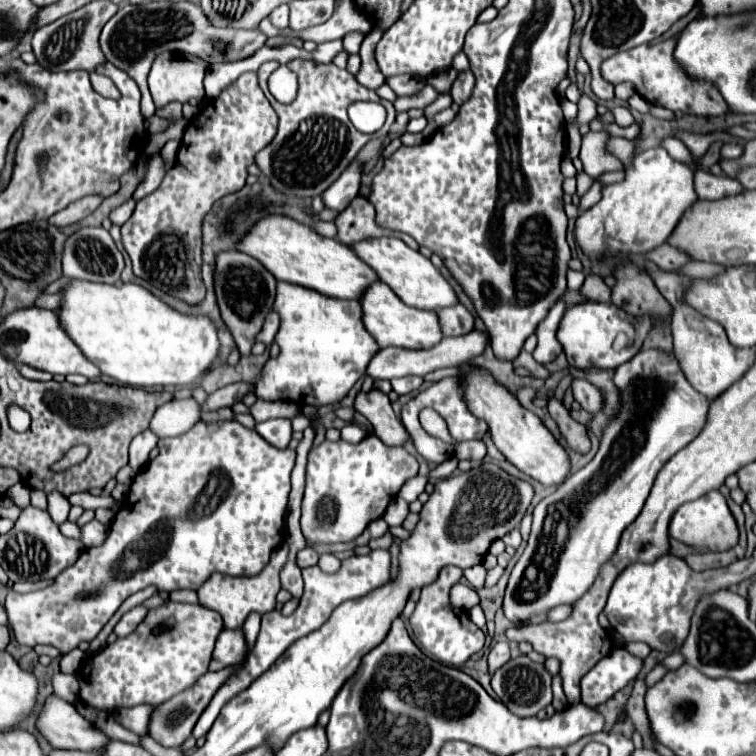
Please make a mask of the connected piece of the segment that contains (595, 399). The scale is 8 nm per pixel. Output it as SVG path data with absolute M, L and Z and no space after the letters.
M573 378L571 382L571 390L573 390L573 398L581 404L583 410L587 412L597 412L603 404L603 398L601 398L601 392L589 384L587 380L583 378Z

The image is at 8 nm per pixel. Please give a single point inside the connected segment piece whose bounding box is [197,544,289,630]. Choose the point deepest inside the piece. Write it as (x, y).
(234, 598)

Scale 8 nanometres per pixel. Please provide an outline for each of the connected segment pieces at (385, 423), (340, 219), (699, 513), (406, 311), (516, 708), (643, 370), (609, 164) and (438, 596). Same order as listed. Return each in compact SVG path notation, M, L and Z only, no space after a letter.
M371 390L367 394L359 392L355 398L355 410L373 424L373 432L383 444L391 448L403 448L407 442L411 442L405 426L391 408L387 394L379 390Z
M357 196L343 212L337 214L337 218L333 222L337 226L337 240L345 246L353 246L353 244L369 240L369 238L391 236L391 238L399 238L407 246L419 250L419 244L411 236L407 236L403 232L379 228L375 224L375 210L365 196Z
M711 490L707 496L683 504L673 514L671 524L669 524L669 536L681 540L687 546L703 546L713 552L723 552L737 544L739 530L737 530L737 524L735 524L735 518L733 518L729 506L727 506L725 496L719 490Z
M375 282L365 292L361 300L361 308L363 308L363 324L381 348L399 346L409 350L423 350L437 346L437 342L445 338L435 312L405 306L405 302L401 302L401 298L397 298L397 294L393 294L393 290L389 290L389 286L385 286L383 282Z
M519 656L509 660L505 666L501 666L495 676L491 678L491 686L499 700L513 710L513 714L525 718L525 716L535 716L541 708L551 704L551 676L547 674L543 664L531 662L527 656Z
M643 350L615 370L613 384L619 390L621 406L603 428L595 458L585 468L571 474L565 484L543 498L533 510L531 536L509 576L505 590L503 612L507 620L519 620L521 624L545 624L547 612L551 608L577 602L577 598L581 598L593 586L601 566L615 554L623 530L639 516L659 470L673 454L695 440L707 422L709 400L689 384L681 372L679 360L673 354L661 350Z
M589 132L583 136L583 146L581 146L581 162L585 172L591 178L597 178L603 172L609 170L621 170L623 164L619 158L615 158L609 150L607 150L607 140L609 134L607 132Z
M453 565L442 568L437 580L421 590L421 598L409 618L411 630L413 630L415 638L419 640L421 650L425 654L429 654L431 658L435 658L447 666L453 666L453 668L461 668L469 660L469 656L479 652L485 644L483 630L479 630L467 618L465 612L453 610L453 606L449 602L449 591L462 576L463 570Z

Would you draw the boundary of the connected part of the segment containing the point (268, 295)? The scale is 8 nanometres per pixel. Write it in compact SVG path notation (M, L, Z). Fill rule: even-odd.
M221 252L217 256L217 272L215 272L217 304L221 308L221 318L229 326L241 356L251 354L257 334L261 332L263 322L273 308L275 288L277 280L273 278L273 274L265 270L265 266L261 266L261 262L257 262L253 256L243 252Z

